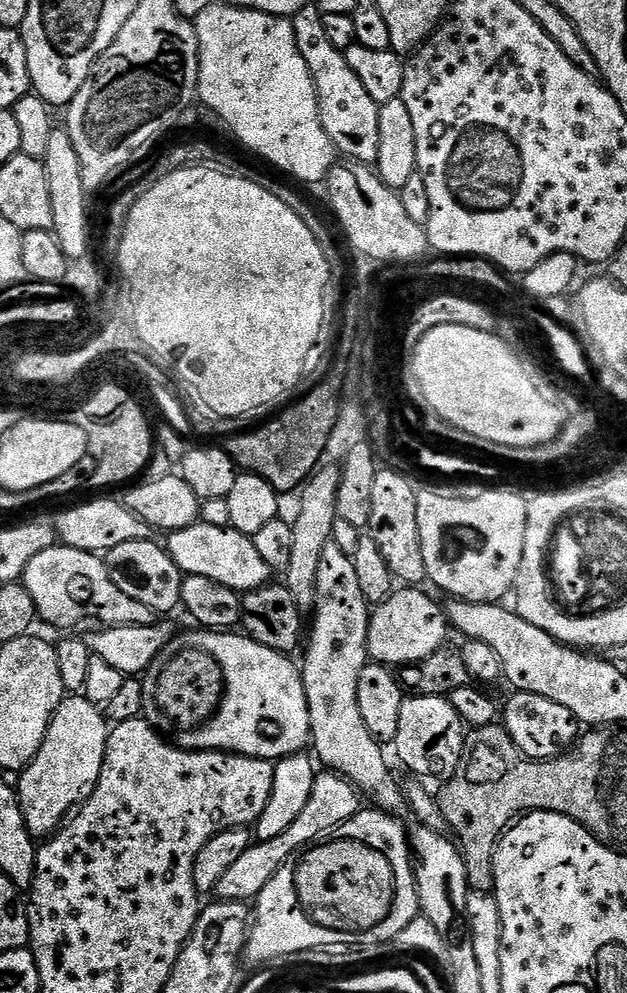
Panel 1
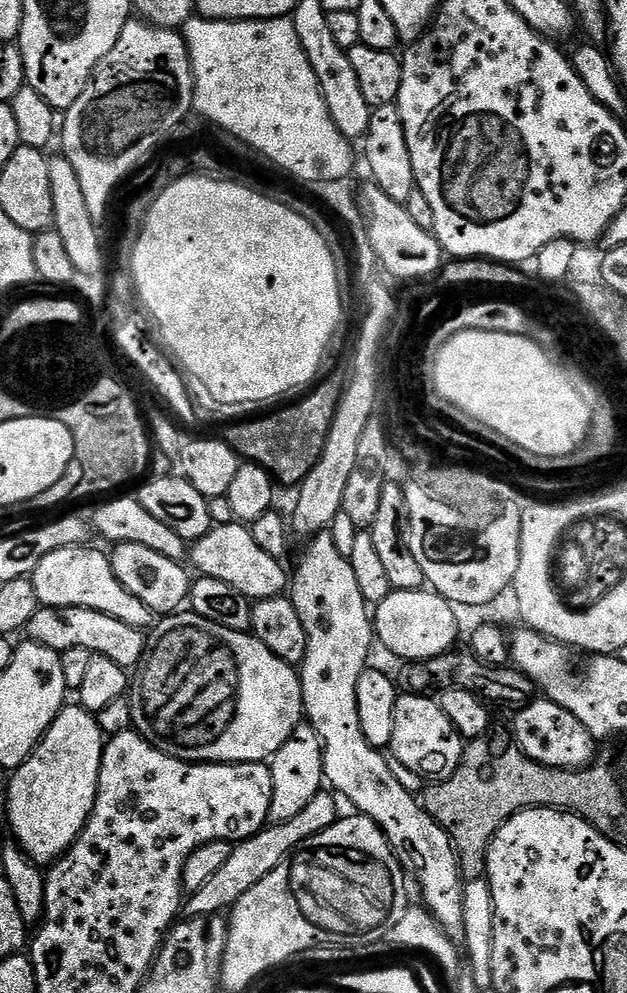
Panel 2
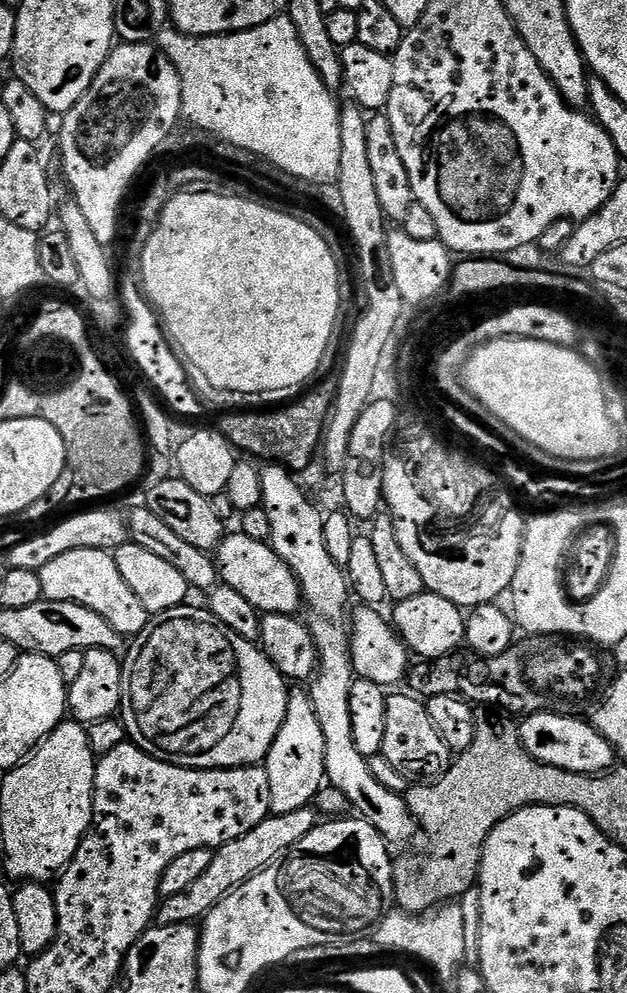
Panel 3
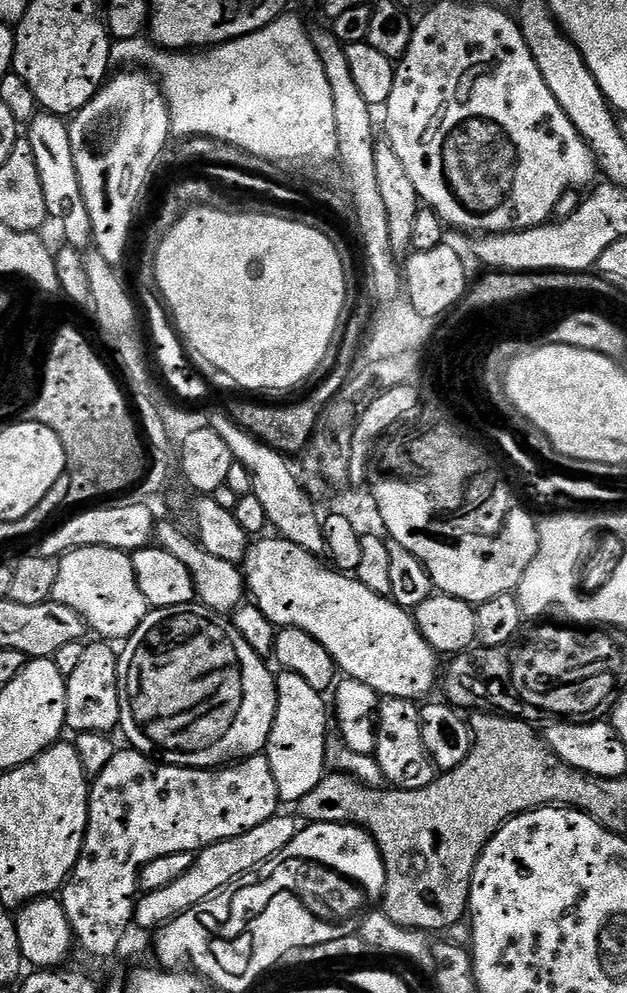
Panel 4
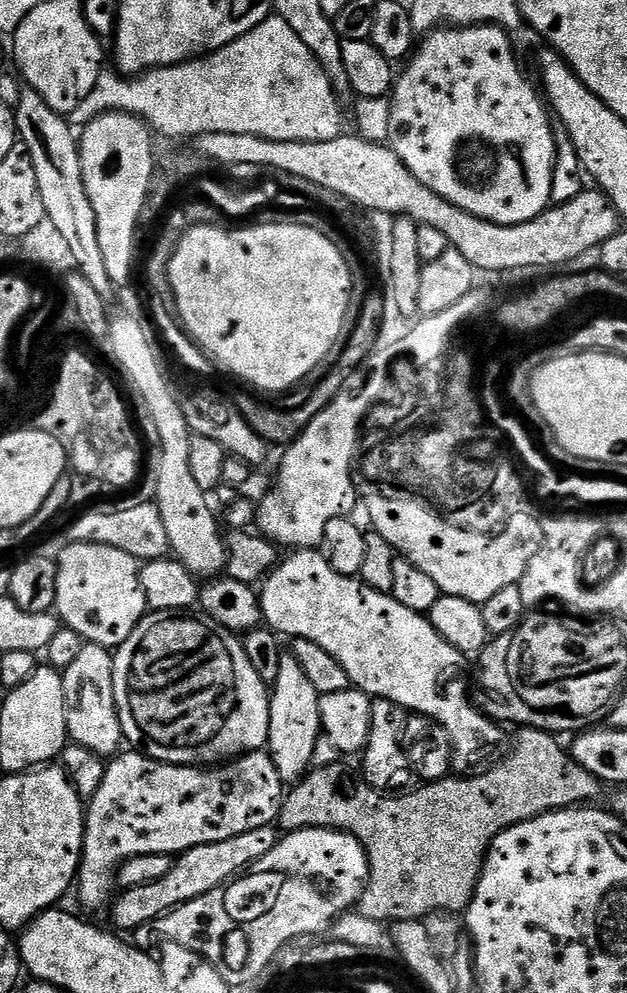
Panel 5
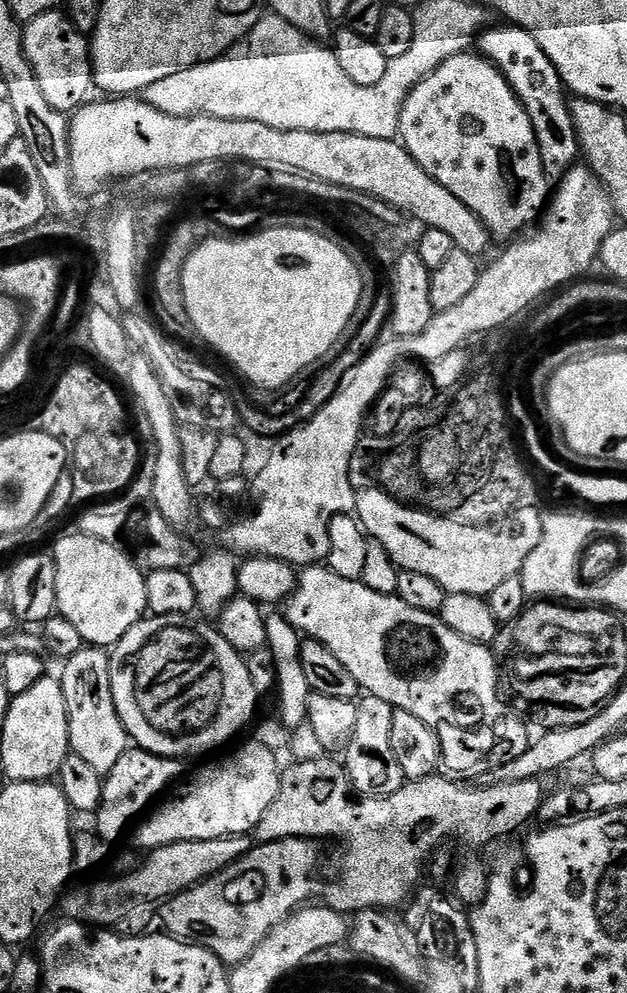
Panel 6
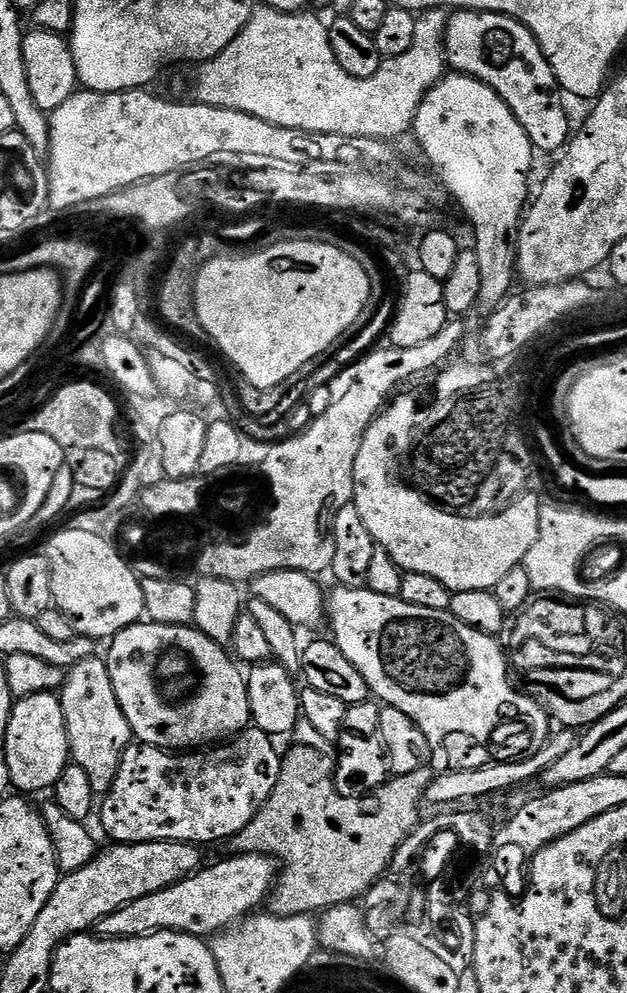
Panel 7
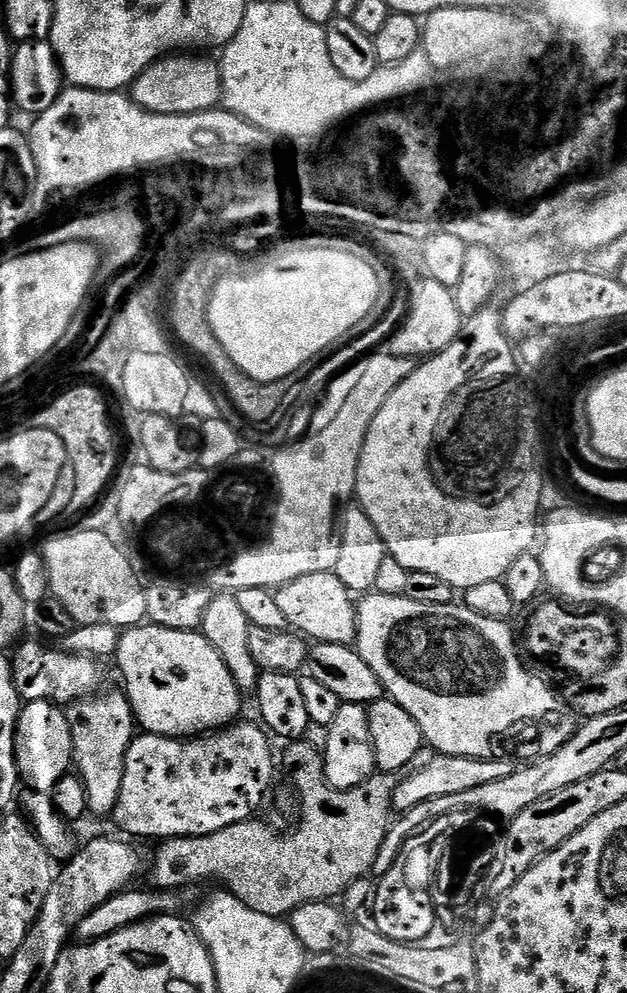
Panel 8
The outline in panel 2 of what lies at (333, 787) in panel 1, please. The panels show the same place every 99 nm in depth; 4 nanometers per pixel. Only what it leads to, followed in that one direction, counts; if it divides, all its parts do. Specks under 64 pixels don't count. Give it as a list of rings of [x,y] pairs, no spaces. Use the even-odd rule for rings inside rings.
[[[322,790],[301,812],[294,814],[294,818],[281,824],[269,823],[250,839],[239,841],[233,847],[230,858],[226,858],[226,863],[209,878],[206,886],[202,886],[202,890],[191,893],[183,901],[183,915],[188,918],[214,916],[231,909],[232,905],[240,901],[242,894],[246,894],[246,890],[258,886],[258,882],[262,882],[262,878],[266,878],[266,874],[270,874],[270,870],[274,870],[274,866],[278,866],[282,858],[289,856],[302,842],[306,842],[306,838],[336,823],[338,813],[336,813],[335,799],[337,800],[337,797],[331,791]]]

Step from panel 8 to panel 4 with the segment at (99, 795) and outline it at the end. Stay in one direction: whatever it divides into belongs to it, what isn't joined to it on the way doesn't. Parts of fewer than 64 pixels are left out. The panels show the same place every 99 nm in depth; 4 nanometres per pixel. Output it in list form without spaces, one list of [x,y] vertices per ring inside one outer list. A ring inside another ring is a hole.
[[[111,643],[84,644],[82,658],[66,679],[66,725],[73,733],[115,733],[120,727],[120,687],[118,686],[118,652]]]

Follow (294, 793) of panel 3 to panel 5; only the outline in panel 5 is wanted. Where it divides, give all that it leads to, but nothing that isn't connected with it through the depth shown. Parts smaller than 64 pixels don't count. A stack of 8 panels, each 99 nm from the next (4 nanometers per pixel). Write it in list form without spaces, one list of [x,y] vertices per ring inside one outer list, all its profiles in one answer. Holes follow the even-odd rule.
[[[284,655],[282,666],[278,666],[278,682],[270,686],[270,726],[266,748],[285,782],[301,779],[313,763],[311,760],[316,752],[316,743],[321,743],[322,740],[320,698],[320,692],[314,690],[310,678],[306,678],[306,673],[302,666],[298,666],[295,656]]]

